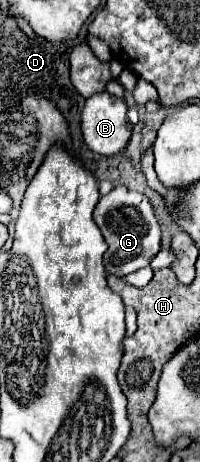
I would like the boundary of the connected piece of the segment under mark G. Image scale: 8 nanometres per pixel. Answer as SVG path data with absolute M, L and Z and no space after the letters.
M114 187L96 205L94 221L102 229L102 235L104 235L106 243L108 243L108 251L104 253L104 267L106 267L108 275L120 275L120 277L124 277L128 273L134 273L134 271L146 267L156 257L156 253L160 251L160 225L158 225L158 221L154 217L154 211L152 211L152 205L150 205L148 197L144 197L138 191L130 191L126 187Z

